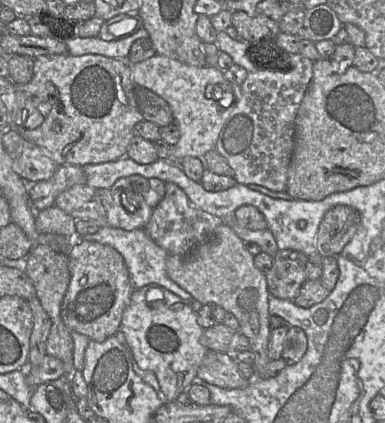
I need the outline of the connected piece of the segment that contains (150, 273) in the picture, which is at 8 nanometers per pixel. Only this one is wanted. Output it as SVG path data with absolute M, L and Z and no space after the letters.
M109 226L102 227L96 233L88 234L85 236L75 236L73 242L82 240L95 241L111 246L117 250L124 259L129 273L130 282L134 290L149 284L157 284L179 296L185 301L192 301L193 297L187 291L178 286L175 282L173 282L167 275L166 260L168 253L163 248L159 247L147 235L143 228L126 231Z

